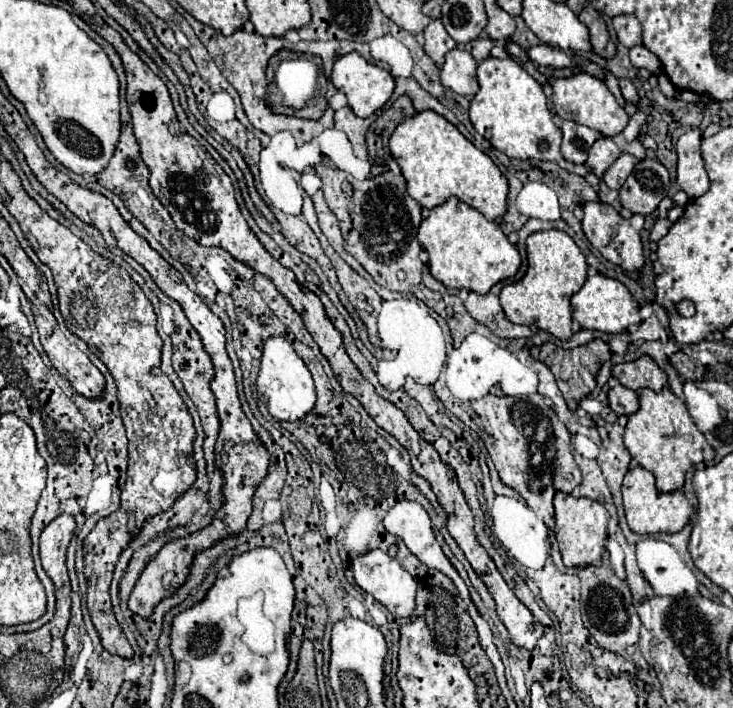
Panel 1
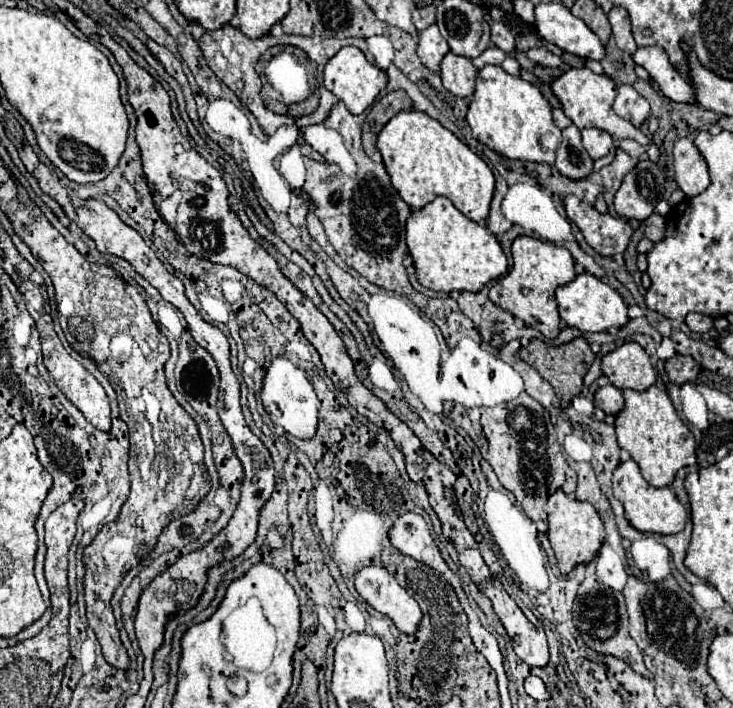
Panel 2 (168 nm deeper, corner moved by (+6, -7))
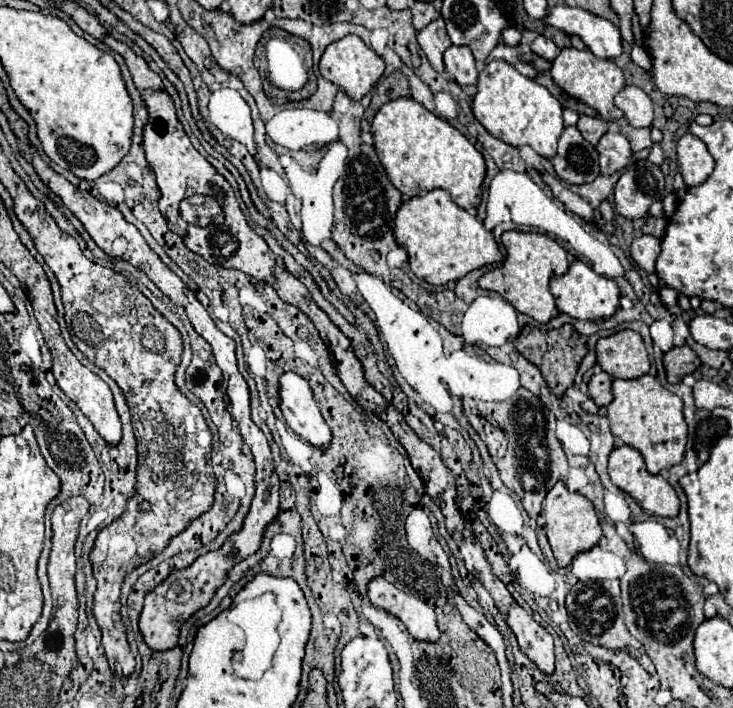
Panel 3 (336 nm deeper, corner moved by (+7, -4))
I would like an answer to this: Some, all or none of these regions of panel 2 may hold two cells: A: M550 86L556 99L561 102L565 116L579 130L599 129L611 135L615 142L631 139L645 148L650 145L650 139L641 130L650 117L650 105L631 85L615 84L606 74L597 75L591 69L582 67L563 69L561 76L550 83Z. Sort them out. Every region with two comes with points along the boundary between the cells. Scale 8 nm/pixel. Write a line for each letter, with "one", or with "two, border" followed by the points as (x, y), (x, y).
A: two, border (618, 84), (611, 105), (612, 110), (640, 128)

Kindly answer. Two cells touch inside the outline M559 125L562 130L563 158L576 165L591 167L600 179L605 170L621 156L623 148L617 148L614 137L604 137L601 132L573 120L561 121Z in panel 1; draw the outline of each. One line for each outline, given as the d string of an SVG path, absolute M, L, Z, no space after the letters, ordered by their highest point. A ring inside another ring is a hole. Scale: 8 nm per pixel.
M564 120L559 122L562 130L561 153L565 160L576 165L586 165L588 153L595 140L603 135L589 126Z
M600 137L600 139L595 140L592 148L590 148L588 153L588 160L586 161L586 166L593 169L595 176L598 176L602 179L603 174L623 151L623 148L615 144L617 140L614 137Z

